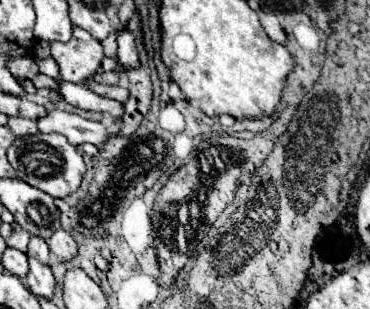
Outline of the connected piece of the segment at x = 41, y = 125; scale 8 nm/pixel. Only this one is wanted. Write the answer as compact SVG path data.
M53 110L43 118L37 118L37 128L41 134L49 134L49 132L63 134L73 146L81 146L85 142L101 146L109 136L113 136L121 128L121 122L115 120L109 128L105 128L103 122L91 122L91 120L83 120L77 114Z

